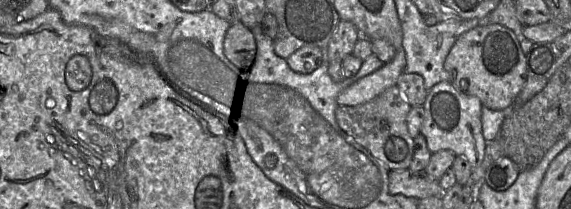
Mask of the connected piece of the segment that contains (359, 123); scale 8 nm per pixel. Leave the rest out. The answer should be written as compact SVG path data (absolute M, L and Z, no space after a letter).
M393 86L364 104L338 106L335 119L346 134L389 170L403 170L409 169L414 153L414 139L409 135L407 127L407 115L411 108L397 86Z

